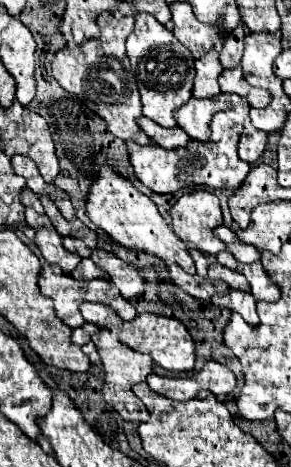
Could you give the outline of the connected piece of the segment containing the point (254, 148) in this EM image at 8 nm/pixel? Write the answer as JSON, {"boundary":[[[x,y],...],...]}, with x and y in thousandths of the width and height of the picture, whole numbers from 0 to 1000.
{"boundary":[[[845,255],[845,328],[832,328],[832,340],[845,349],[880,349],[914,315],[914,285],[887,281],[859,255]]]}

